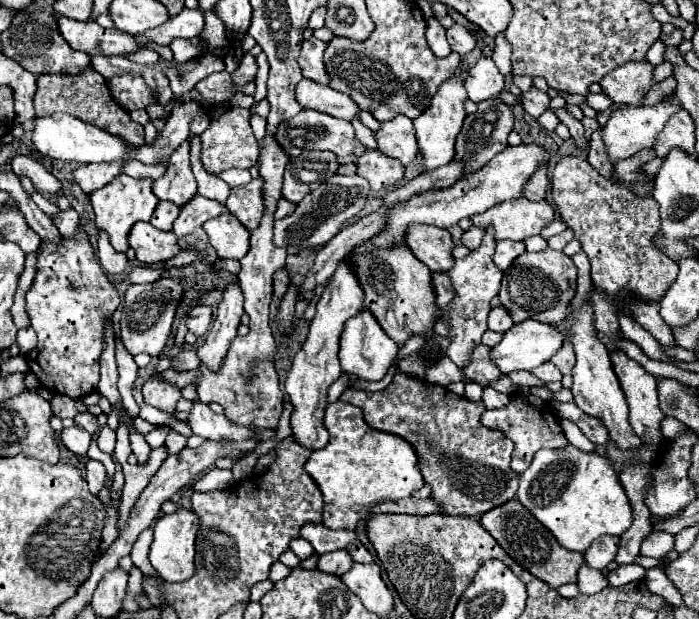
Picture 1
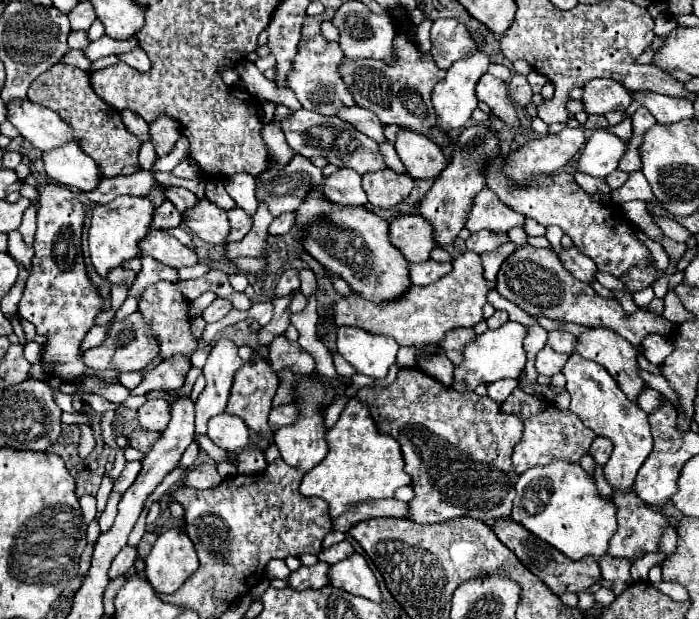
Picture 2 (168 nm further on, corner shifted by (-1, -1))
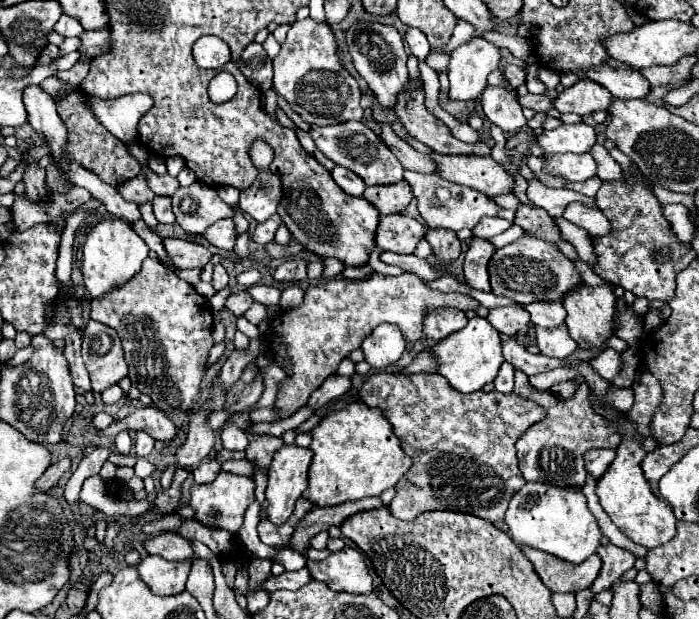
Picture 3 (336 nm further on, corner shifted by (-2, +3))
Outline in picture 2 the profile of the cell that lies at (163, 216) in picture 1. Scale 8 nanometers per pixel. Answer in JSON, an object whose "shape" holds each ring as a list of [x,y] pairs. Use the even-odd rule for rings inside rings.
{"shape":[[[164,199],[164,203],[154,213],[154,227],[168,231],[178,227],[180,223],[182,223],[182,215],[176,211],[176,207],[168,199]]]}

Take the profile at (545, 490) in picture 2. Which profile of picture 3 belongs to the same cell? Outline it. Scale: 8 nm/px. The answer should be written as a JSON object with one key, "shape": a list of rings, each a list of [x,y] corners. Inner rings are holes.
{"shape":[[[525,483],[509,501],[505,515],[511,539],[521,547],[533,547],[569,563],[583,563],[599,547],[601,531],[591,515],[581,489],[561,489],[547,483]]]}

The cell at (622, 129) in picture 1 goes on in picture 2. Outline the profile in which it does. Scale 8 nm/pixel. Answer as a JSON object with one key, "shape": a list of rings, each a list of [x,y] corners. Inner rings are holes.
{"shape":[[[610,127],[596,129],[582,149],[582,155],[578,159],[578,171],[588,173],[592,177],[610,175],[618,169],[622,157],[628,151],[628,145],[630,141],[624,141],[614,135]]]}

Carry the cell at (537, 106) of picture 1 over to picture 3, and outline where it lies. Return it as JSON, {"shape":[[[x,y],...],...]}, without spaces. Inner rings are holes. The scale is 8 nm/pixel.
{"shape":[[[505,65],[505,69],[503,69],[503,75],[505,75],[505,79],[507,79],[507,83],[509,83],[509,87],[511,89],[517,89],[521,83],[525,83],[525,75],[523,75],[523,69],[521,67],[517,67],[517,65]]]}

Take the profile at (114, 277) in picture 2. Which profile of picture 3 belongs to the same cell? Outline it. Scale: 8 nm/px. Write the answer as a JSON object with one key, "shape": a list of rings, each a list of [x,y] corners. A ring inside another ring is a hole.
{"shape":[[[147,257],[139,275],[129,279],[121,289],[115,289],[97,301],[91,301],[89,315],[91,319],[105,323],[119,333],[125,351],[125,361],[129,365],[127,377],[131,379],[131,385],[135,389],[147,393],[153,399],[153,405],[163,413],[187,413],[191,409],[193,399],[199,393],[201,379],[207,371],[209,349],[213,347],[213,313],[209,301],[203,295],[199,295],[187,281],[179,279],[175,273],[161,269],[161,263],[157,259]]]}

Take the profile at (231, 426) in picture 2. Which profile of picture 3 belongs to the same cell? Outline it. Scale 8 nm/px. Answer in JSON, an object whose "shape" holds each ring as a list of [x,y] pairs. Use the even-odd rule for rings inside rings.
{"shape":[[[231,419],[227,421],[227,425],[221,429],[221,441],[223,441],[223,447],[229,449],[229,451],[245,451],[249,441],[247,441],[247,435],[243,429],[235,427],[231,423]]]}

